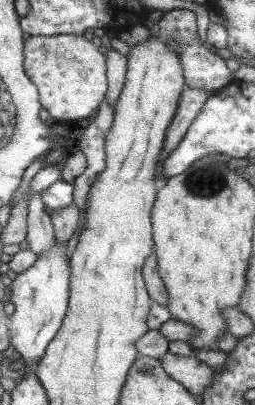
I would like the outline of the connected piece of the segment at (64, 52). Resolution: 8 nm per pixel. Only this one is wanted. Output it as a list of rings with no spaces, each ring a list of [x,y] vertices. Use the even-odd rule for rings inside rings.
[[[25,36],[24,70],[38,89],[38,98],[42,109],[46,110],[50,121],[72,120],[88,118],[96,111],[106,92],[106,75],[104,75],[104,55],[82,36]]]

